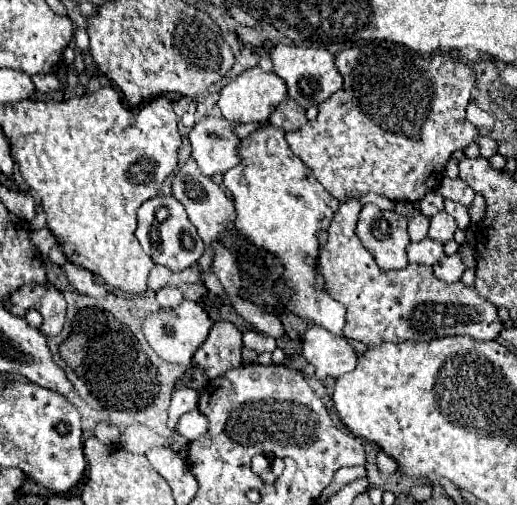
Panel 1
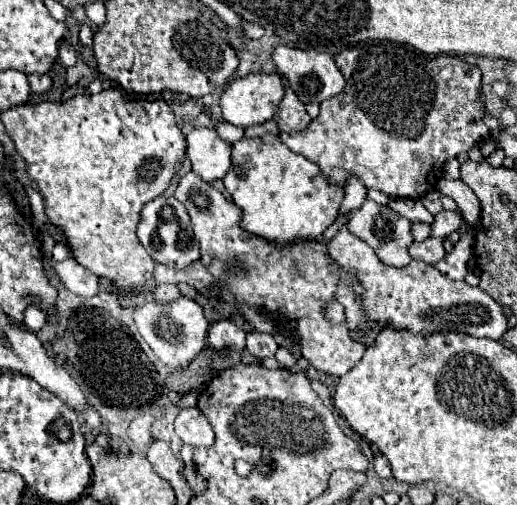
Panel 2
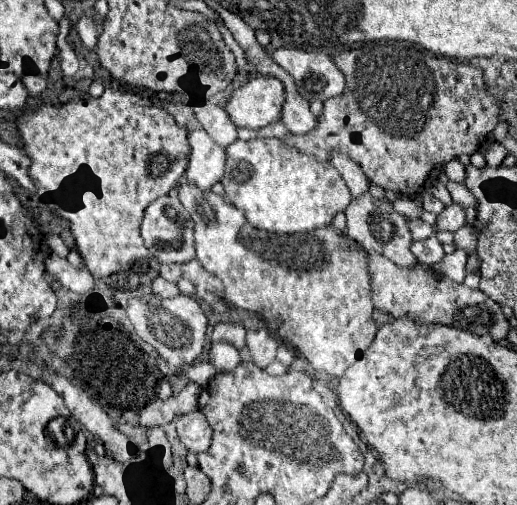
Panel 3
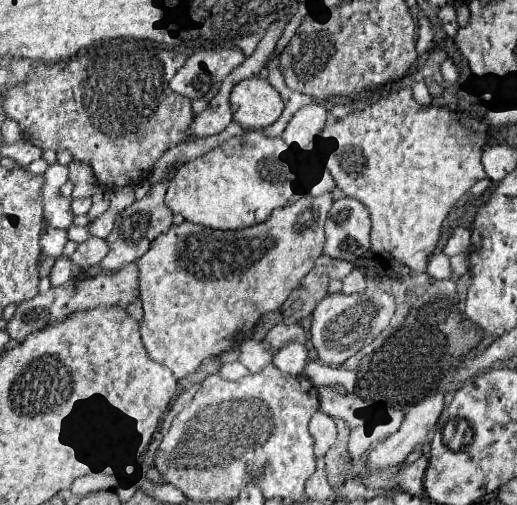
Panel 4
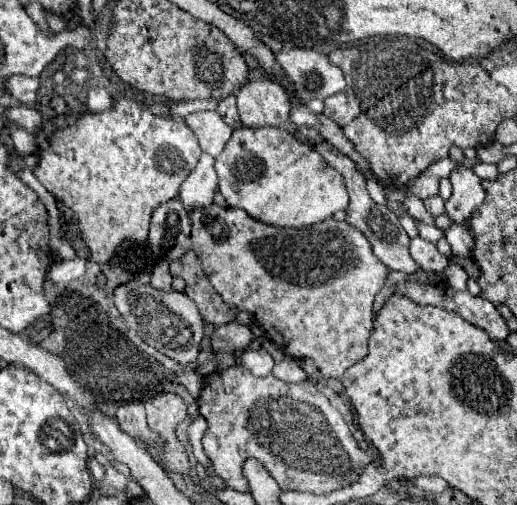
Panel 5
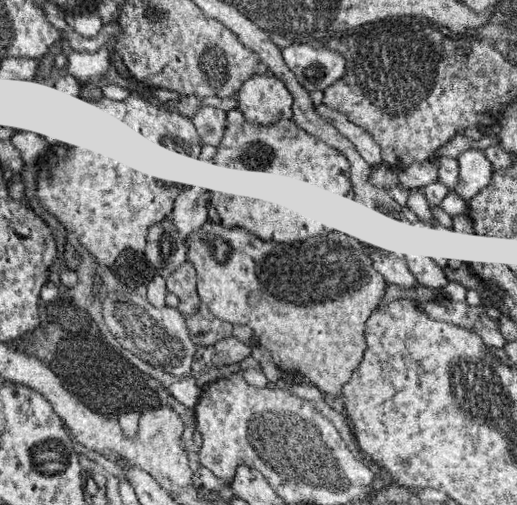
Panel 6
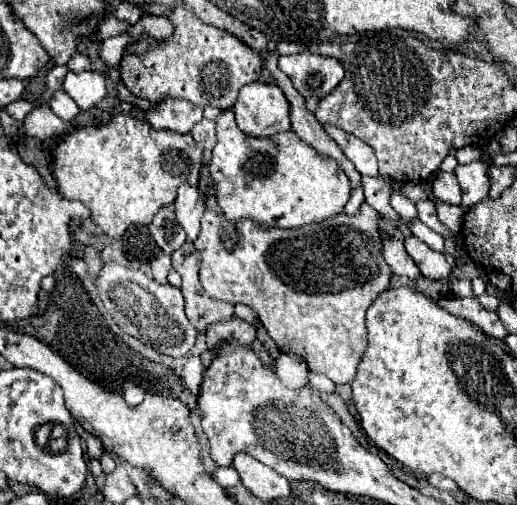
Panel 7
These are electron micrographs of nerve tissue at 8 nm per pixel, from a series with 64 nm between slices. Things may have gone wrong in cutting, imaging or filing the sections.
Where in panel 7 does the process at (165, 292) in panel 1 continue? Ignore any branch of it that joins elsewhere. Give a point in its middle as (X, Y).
(162, 264)

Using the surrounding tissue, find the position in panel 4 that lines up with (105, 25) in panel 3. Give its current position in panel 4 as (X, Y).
(411, 25)

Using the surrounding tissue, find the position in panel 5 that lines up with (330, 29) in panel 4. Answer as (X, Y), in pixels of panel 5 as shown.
(186, 29)

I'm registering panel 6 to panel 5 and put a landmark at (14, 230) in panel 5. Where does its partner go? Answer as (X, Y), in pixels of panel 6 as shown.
(9, 250)

